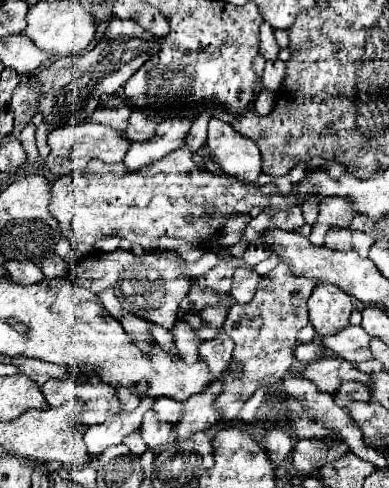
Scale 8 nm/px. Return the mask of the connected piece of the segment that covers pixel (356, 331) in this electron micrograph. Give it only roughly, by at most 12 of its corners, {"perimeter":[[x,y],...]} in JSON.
{"perimeter":[[349,326],[323,338],[337,356],[359,364],[373,358],[371,336],[361,326]]}

